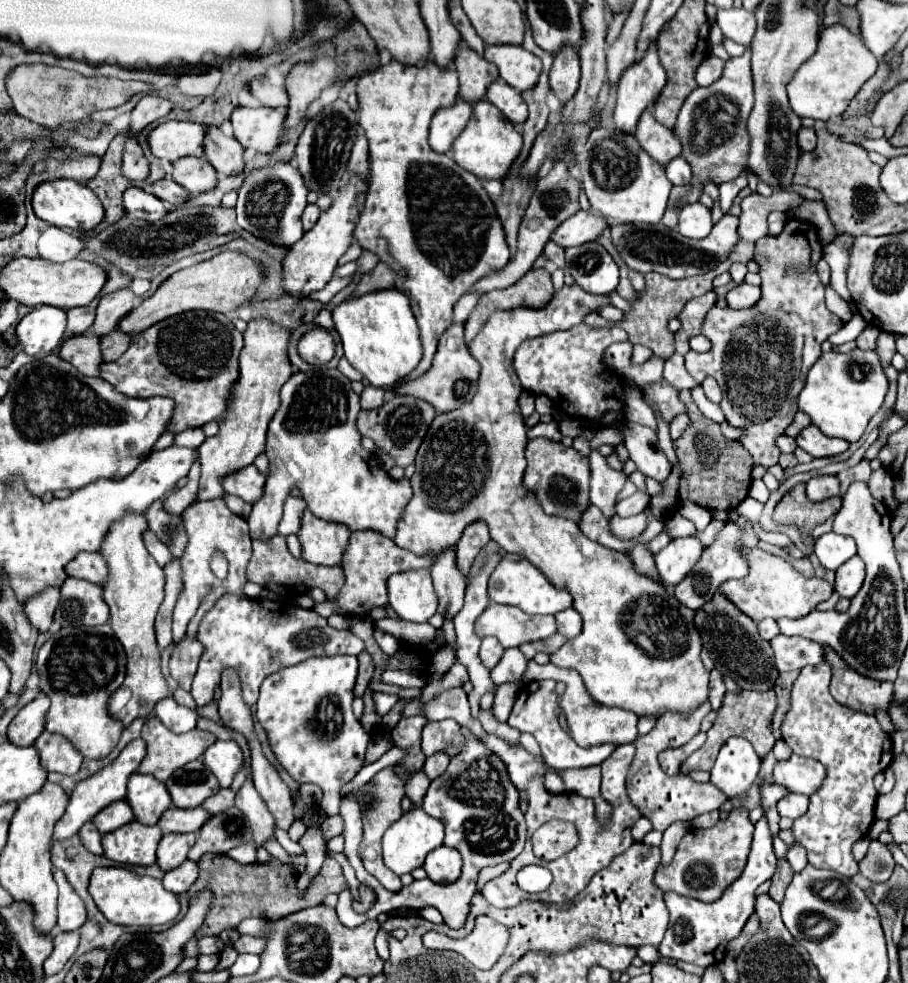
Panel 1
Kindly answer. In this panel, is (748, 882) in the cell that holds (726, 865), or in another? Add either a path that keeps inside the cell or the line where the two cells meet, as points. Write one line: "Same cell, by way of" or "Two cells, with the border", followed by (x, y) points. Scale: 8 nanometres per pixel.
Two cells, with the border (709, 902), (718, 901), (727, 890), (727, 887), (732, 882), (735, 882), (736, 878), (740, 877), (740, 874), (743, 874), (748, 861), (753, 836)

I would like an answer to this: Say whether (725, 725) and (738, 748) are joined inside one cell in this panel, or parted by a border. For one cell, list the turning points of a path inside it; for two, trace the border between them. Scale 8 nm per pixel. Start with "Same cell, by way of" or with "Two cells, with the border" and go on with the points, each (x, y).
Two cells, with the border (710, 772), (714, 767), (721, 747), (731, 737), (744, 737), (747, 739), (753, 745), (755, 753), (762, 760)

